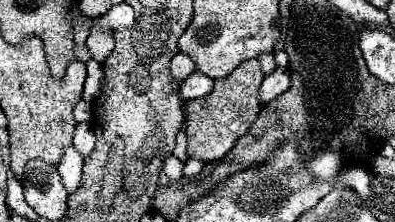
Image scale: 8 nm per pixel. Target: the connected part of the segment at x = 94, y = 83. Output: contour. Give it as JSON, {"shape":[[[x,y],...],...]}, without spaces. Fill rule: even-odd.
{"shape":[[[88,60],[86,66],[88,66],[88,76],[84,82],[84,100],[92,102],[102,90],[102,66],[94,60]]]}

